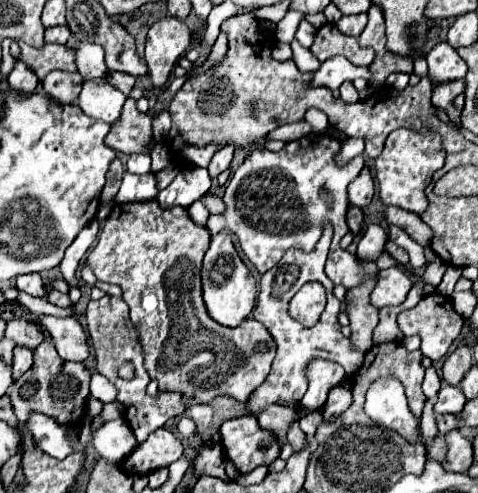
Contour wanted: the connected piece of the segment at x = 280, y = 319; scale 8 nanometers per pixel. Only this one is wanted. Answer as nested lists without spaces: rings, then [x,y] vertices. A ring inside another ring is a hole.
[[[324,222],[322,228],[322,236],[318,240],[318,244],[314,246],[312,252],[304,252],[300,248],[290,248],[282,260],[278,262],[278,266],[270,268],[266,274],[262,274],[260,278],[260,286],[258,286],[258,298],[256,298],[256,310],[254,310],[254,318],[258,322],[262,322],[268,332],[274,336],[276,344],[278,344],[278,354],[274,358],[272,370],[268,374],[268,378],[264,380],[264,384],[252,394],[248,408],[252,414],[258,414],[266,404],[278,404],[280,400],[294,400],[300,402],[302,396],[306,394],[308,388],[308,376],[306,376],[306,366],[310,360],[322,358],[322,360],[334,360],[338,362],[346,374],[356,374],[358,368],[362,366],[362,358],[364,352],[352,348],[350,340],[340,332],[340,324],[338,324],[338,314],[340,314],[340,300],[332,294],[334,284],[330,282],[330,278],[326,278],[324,274],[324,264],[326,264],[326,254],[330,248],[330,240],[332,240],[332,226],[330,222]],[[300,280],[310,280],[310,282],[320,282],[326,288],[326,296],[328,296],[328,304],[326,310],[322,312],[318,324],[314,328],[306,328],[302,326],[298,320],[294,320],[288,312],[288,304],[292,300],[292,296],[300,290]]]

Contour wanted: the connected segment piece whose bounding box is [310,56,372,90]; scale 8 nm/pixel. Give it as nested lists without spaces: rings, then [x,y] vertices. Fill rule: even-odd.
[[[334,56],[322,62],[322,66],[314,72],[310,86],[326,86],[328,90],[338,90],[344,80],[356,80],[356,78],[364,78],[370,84],[372,82],[370,74],[372,72],[368,68],[358,68],[350,64],[346,58]]]

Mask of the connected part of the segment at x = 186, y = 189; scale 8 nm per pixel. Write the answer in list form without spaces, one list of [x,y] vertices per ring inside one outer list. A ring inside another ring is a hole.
[[[188,166],[178,172],[178,176],[170,182],[168,188],[158,192],[156,202],[162,208],[172,208],[172,206],[188,208],[196,200],[200,200],[208,190],[210,190],[208,170],[198,166]]]

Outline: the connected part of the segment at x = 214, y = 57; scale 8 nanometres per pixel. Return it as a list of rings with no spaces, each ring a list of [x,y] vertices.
[[[220,34],[218,40],[216,40],[216,44],[214,44],[214,48],[212,48],[212,52],[210,52],[210,56],[208,56],[208,62],[206,62],[204,66],[192,70],[187,75],[187,80],[198,73],[206,72],[206,70],[212,68],[216,62],[220,62],[220,60],[224,58],[224,54],[226,54],[226,42],[228,42],[228,40],[226,40],[226,34]]]

